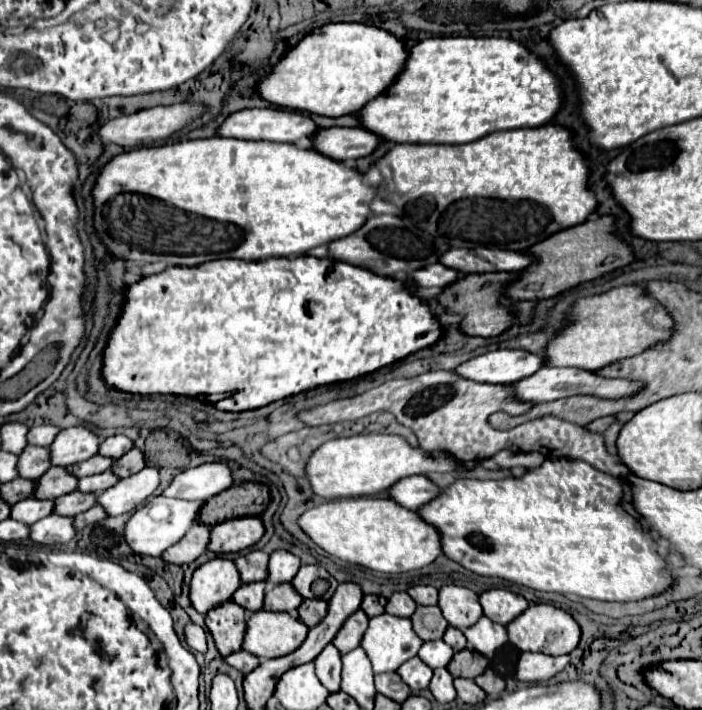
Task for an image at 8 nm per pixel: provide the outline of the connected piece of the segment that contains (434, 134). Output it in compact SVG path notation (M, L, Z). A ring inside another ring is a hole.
M433 36L407 50L403 70L393 84L359 110L361 126L391 144L467 144L497 130L537 128L561 108L559 80L525 46L509 38Z

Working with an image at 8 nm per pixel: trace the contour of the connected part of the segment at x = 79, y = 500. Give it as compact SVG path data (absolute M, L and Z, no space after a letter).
M71 492L67 496L59 496L55 498L55 510L53 514L59 514L59 516L77 516L81 514L83 510L89 510L93 504L95 504L95 494L79 494L79 492Z

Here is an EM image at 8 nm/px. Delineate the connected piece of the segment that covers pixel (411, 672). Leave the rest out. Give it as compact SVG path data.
M417 656L411 658L411 660L407 660L397 672L403 678L403 682L409 684L409 688L413 692L427 688L429 682L431 682L431 678L433 678L433 670L421 658L417 658Z

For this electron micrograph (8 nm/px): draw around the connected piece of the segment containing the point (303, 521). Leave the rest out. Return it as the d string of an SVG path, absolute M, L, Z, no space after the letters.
M339 498L339 500L327 500L305 514L297 518L299 528L327 554L349 562L357 566L365 566L375 572L385 572L385 574L399 574L399 572L409 572L423 568L431 564L437 556L441 556L439 550L439 532L433 530L433 526L427 526L415 512L397 506L389 498Z

